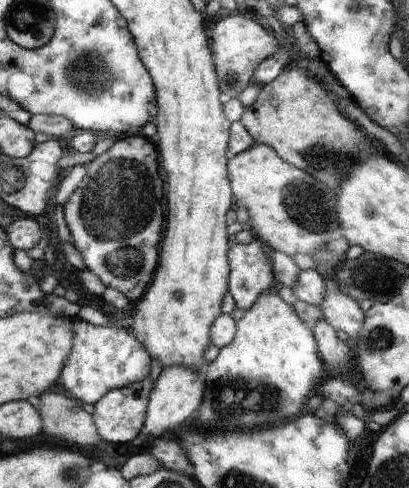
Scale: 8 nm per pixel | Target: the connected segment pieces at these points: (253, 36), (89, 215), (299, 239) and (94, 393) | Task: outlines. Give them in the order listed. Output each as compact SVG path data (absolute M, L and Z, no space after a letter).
M238 12L234 16L226 16L217 22L212 30L212 52L214 52L214 68L216 68L218 86L222 94L237 98L242 92L242 82L248 84L252 74L256 74L258 64L264 58L270 58L278 52L276 38L264 30L258 22L248 18L248 13Z
M142 136L117 137L114 144L94 158L80 186L63 206L73 233L73 246L106 287L120 290L136 303L152 280L158 264L158 244L164 222L164 184L158 176L158 152Z
M255 143L231 158L229 173L233 176L234 196L242 207L246 207L255 238L265 240L270 248L292 258L300 252L312 256L322 248L322 242L328 240L330 232L338 228L334 190L282 160L270 145Z
M83 319L72 322L73 343L60 373L60 382L75 399L96 404L109 390L138 382L149 376L152 357L132 333L115 326L92 326Z

